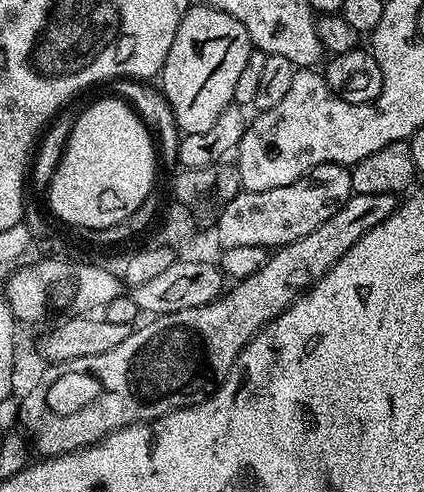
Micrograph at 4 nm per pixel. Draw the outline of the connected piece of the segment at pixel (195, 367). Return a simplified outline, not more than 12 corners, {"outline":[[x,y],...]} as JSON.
{"outline":[[353,193],[202,307],[57,361],[20,405],[41,458],[218,391],[251,337],[397,194]]}

